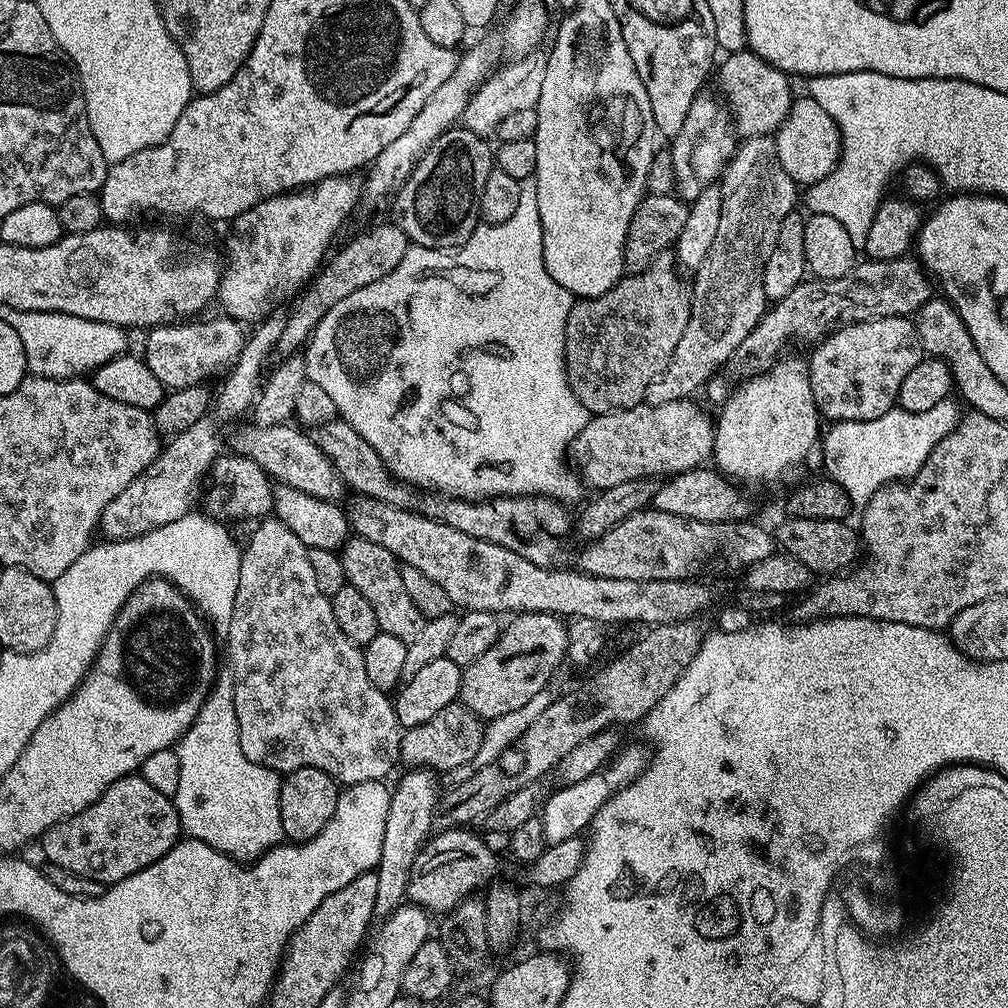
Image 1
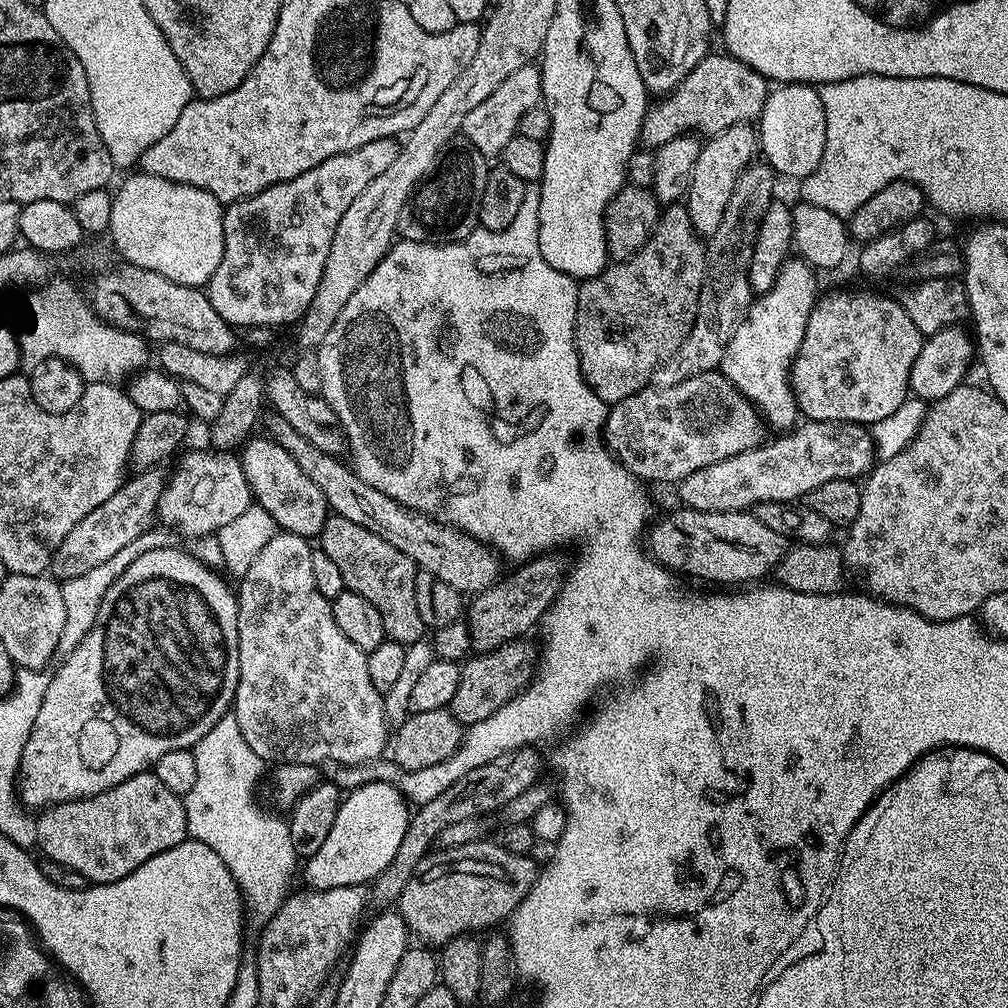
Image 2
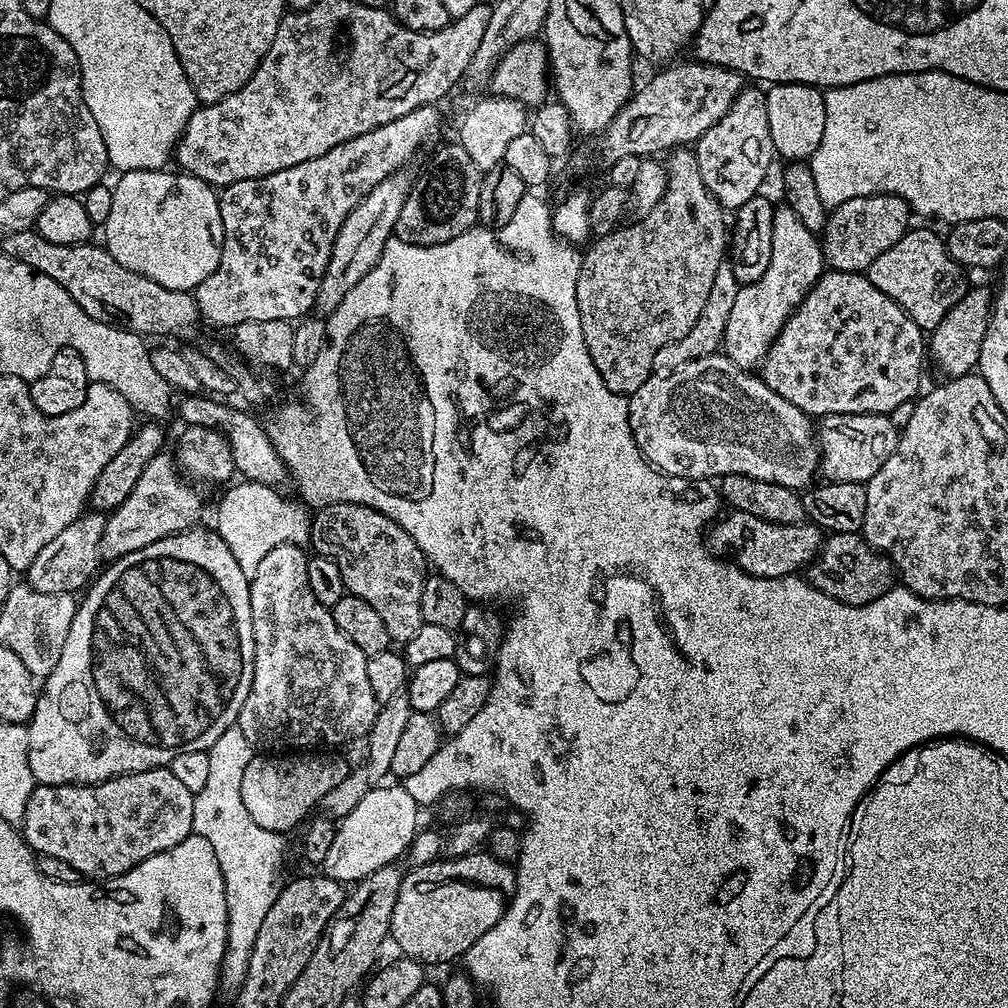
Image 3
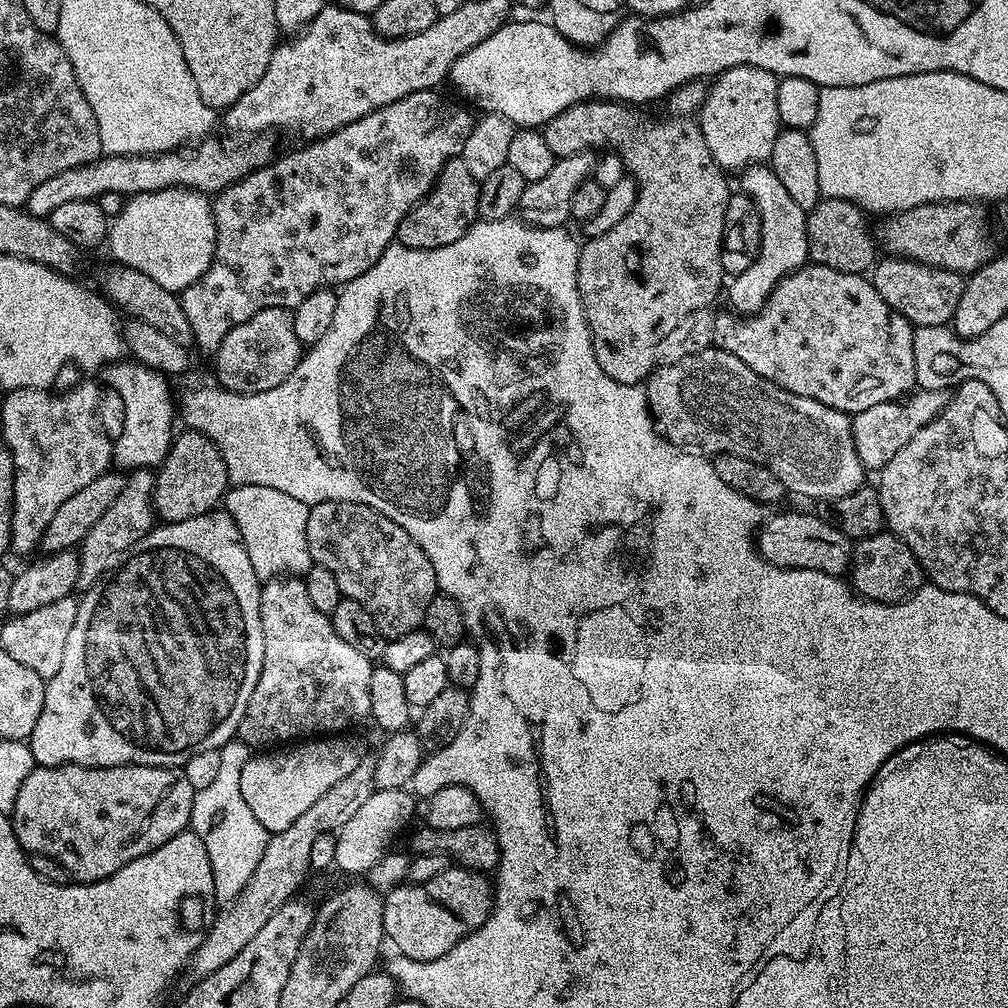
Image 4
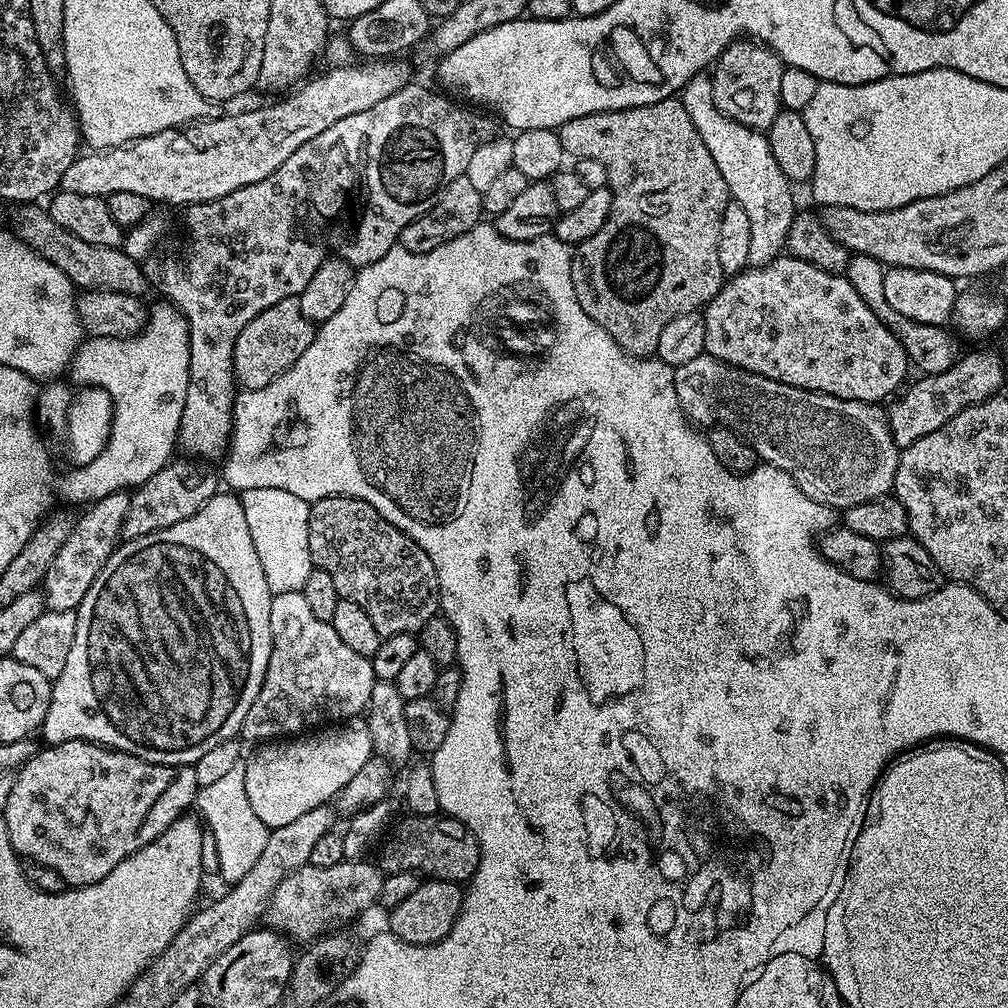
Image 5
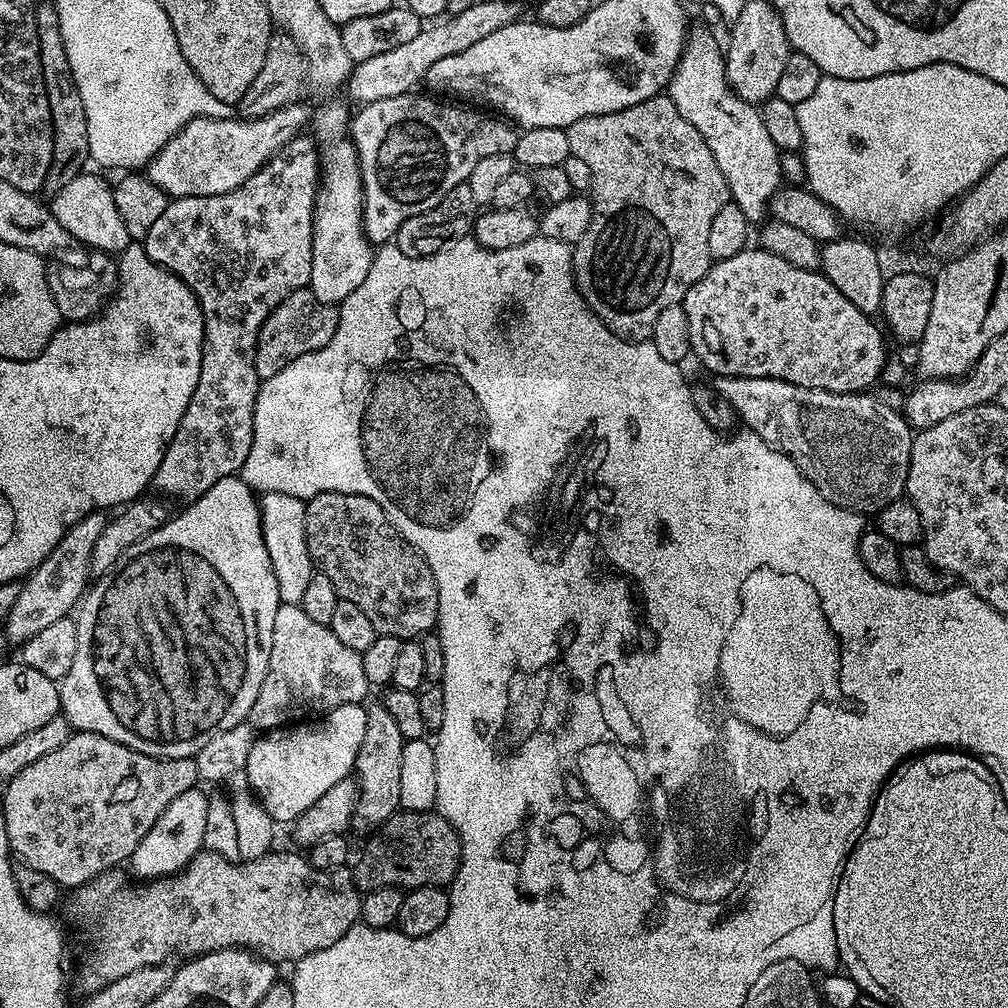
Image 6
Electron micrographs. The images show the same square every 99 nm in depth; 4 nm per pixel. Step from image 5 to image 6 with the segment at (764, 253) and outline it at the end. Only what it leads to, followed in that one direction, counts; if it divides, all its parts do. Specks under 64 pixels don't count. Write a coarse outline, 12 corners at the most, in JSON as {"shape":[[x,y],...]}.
{"shape":[[693,27],[666,94],[756,226],[781,191],[761,109]]}

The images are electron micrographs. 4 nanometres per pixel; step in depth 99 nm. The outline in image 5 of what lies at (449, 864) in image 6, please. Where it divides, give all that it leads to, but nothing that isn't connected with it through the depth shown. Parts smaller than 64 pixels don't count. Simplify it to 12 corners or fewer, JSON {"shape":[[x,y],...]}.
{"shape":[[406,815],[381,872],[471,881],[478,838],[452,816]]}

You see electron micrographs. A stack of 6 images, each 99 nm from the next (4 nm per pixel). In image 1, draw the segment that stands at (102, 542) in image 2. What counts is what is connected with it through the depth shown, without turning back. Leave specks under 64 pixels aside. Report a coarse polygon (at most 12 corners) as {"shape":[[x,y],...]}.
{"shape":[[203,416],[102,510],[105,541],[138,538],[197,507],[222,455]]}

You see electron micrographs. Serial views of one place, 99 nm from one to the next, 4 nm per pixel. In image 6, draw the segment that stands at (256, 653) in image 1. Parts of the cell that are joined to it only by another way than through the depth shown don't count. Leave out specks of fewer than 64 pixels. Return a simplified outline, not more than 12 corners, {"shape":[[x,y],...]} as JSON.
{"shape":[[281,603],[257,733],[359,704],[360,653]]}

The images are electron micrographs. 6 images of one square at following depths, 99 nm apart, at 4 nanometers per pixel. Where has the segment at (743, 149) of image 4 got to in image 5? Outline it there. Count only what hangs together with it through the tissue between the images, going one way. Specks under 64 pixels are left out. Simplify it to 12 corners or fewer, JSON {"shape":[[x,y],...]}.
{"shape":[[751,38],[710,72],[714,106],[747,128],[780,114],[786,65]]}

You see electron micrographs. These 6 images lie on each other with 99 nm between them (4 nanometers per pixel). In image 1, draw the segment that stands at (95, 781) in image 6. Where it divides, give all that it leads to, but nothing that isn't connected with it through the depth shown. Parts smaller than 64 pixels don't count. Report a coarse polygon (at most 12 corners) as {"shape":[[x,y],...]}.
{"shape":[[138,774],[46,830],[48,863],[105,886],[181,836],[173,797]]}

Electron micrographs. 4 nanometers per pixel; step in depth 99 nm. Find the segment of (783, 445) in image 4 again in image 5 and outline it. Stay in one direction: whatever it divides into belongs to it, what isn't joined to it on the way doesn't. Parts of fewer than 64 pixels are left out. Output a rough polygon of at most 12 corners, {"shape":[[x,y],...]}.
{"shape":[[707,354],[675,365],[693,425],[731,428],[819,504],[892,492],[876,404]]}

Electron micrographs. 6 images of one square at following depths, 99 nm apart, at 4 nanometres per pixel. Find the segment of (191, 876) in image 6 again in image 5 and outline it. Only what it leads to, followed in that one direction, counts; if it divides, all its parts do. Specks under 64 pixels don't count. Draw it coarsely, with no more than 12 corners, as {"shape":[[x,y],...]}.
{"shape":[[364,858],[306,863],[278,886],[266,920],[311,942],[360,916],[385,873]]}

